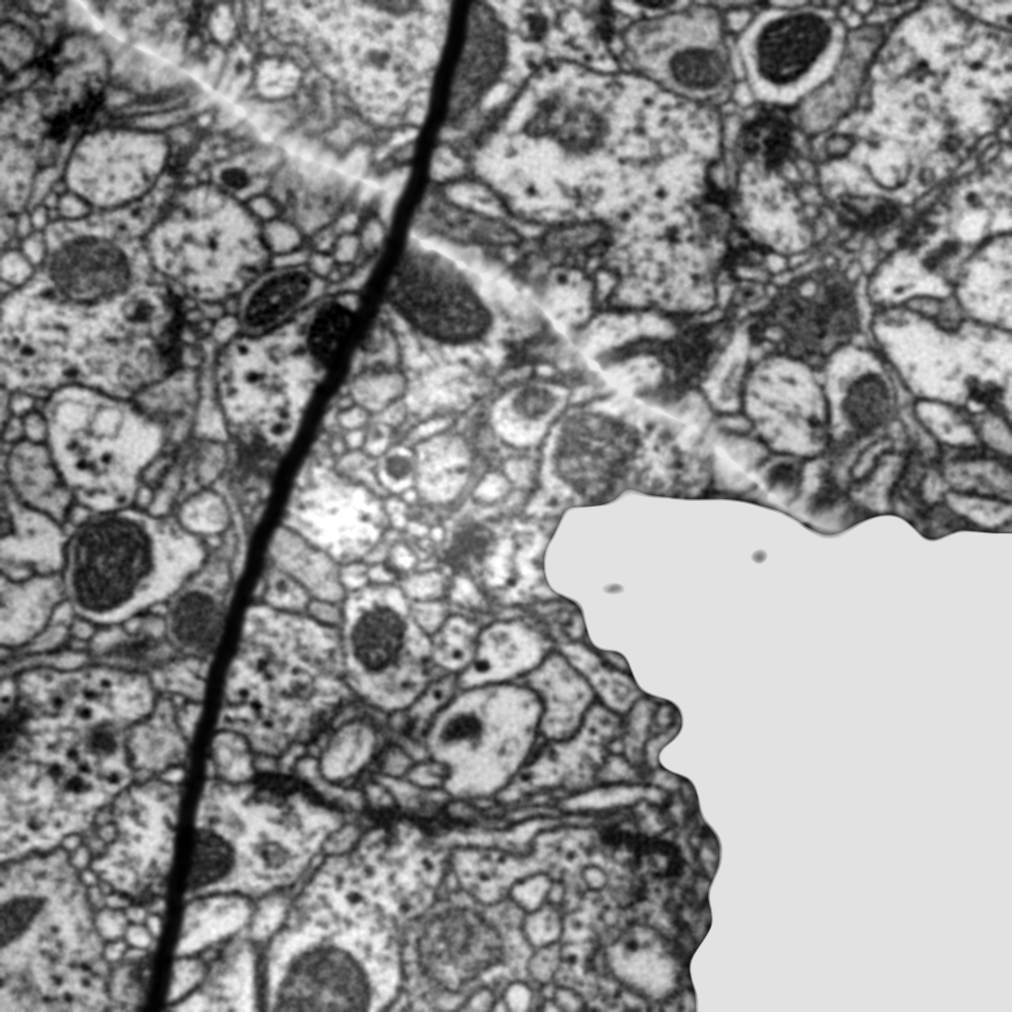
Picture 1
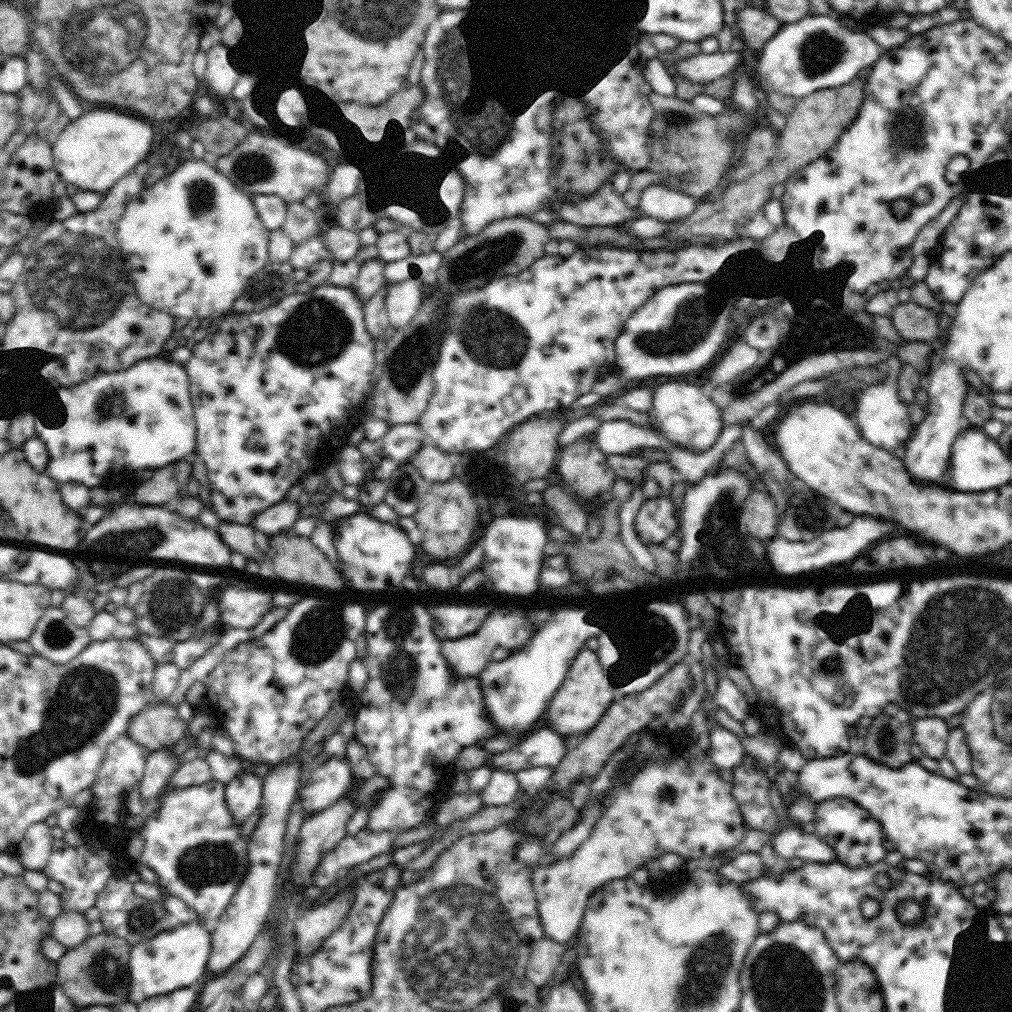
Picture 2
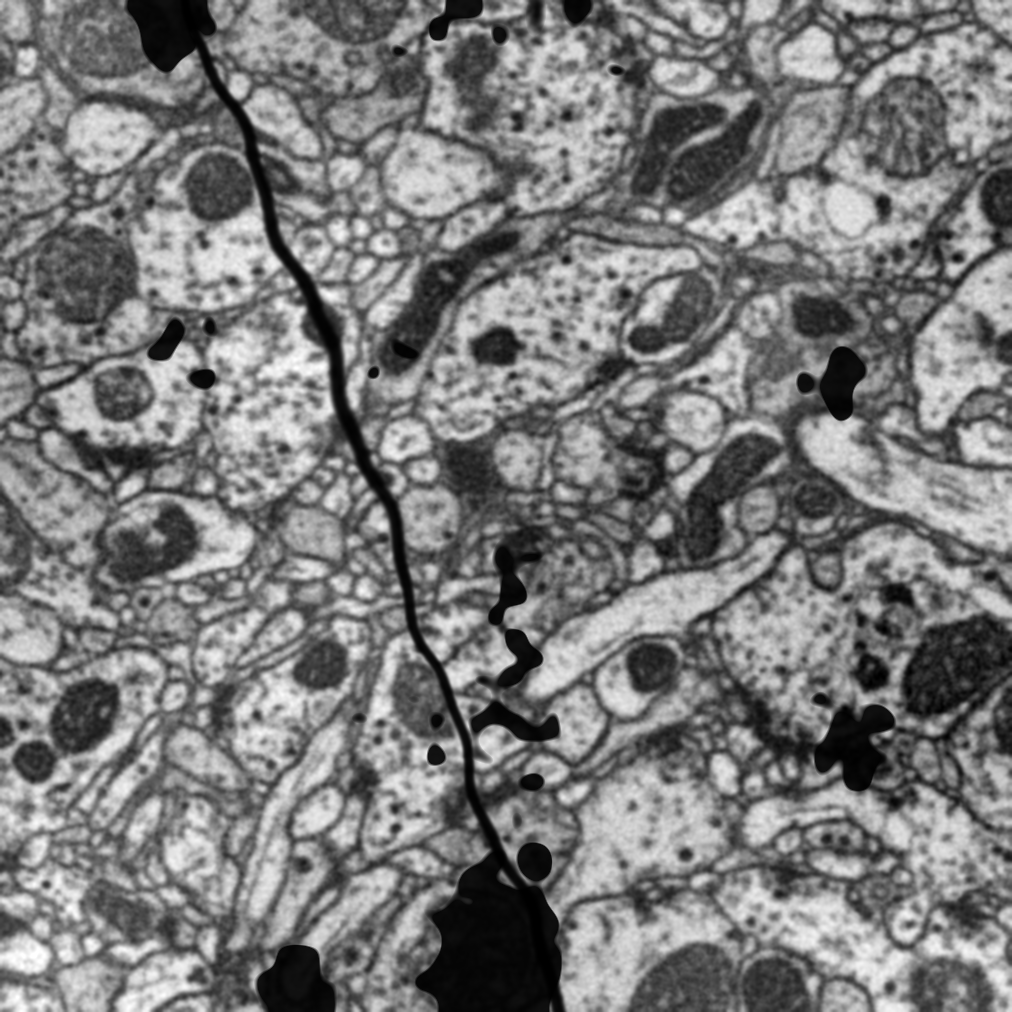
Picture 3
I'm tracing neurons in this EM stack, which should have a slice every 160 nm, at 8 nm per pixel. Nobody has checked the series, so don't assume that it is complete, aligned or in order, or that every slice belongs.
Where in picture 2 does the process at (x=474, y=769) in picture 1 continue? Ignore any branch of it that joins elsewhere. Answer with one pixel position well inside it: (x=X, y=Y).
(x=515, y=694)

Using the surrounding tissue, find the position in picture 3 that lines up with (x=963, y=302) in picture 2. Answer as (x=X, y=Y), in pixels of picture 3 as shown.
(x=961, y=293)

